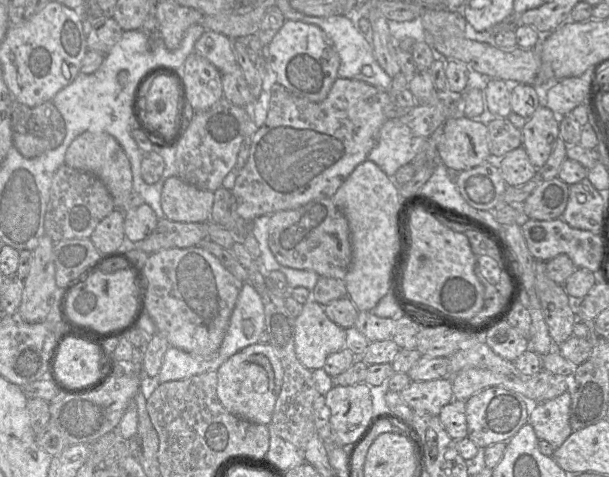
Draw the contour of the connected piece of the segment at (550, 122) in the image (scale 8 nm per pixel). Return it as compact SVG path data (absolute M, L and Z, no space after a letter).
M539 106L527 119L522 132L522 146L537 169L549 158L559 137L559 117L548 107Z

